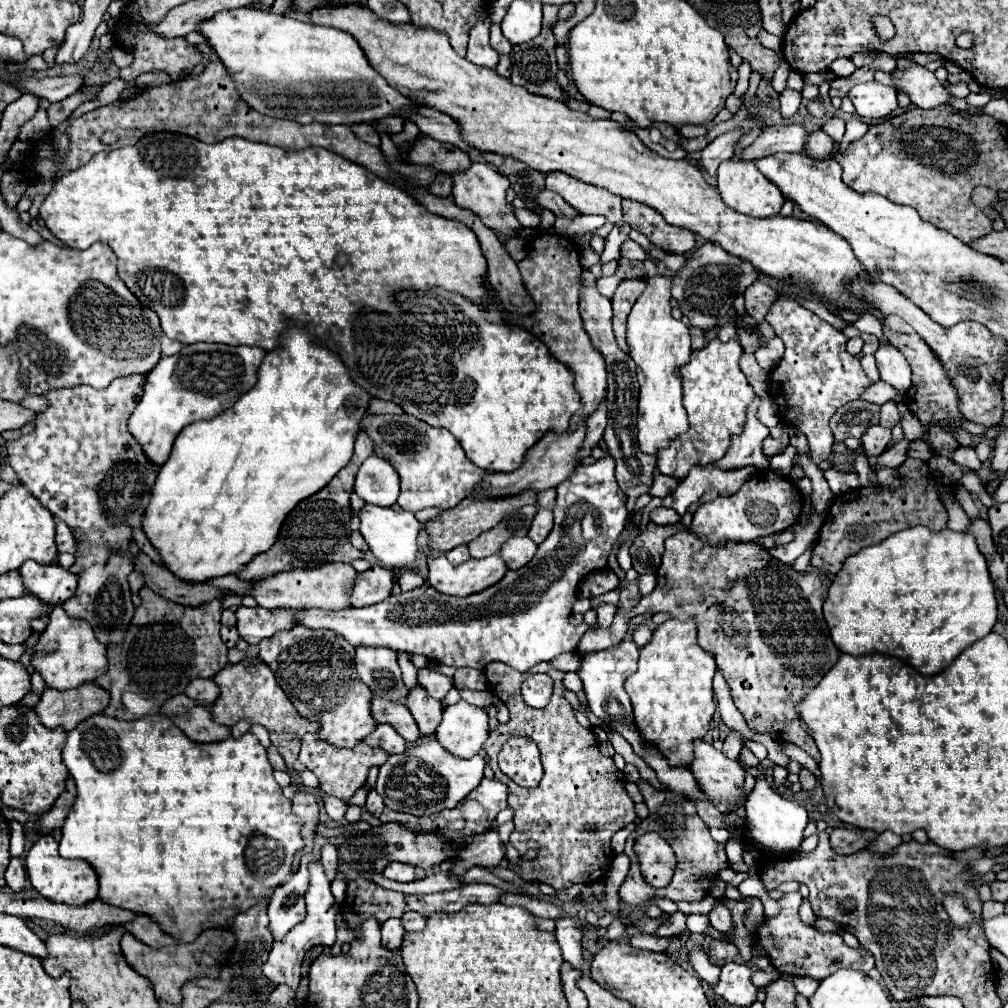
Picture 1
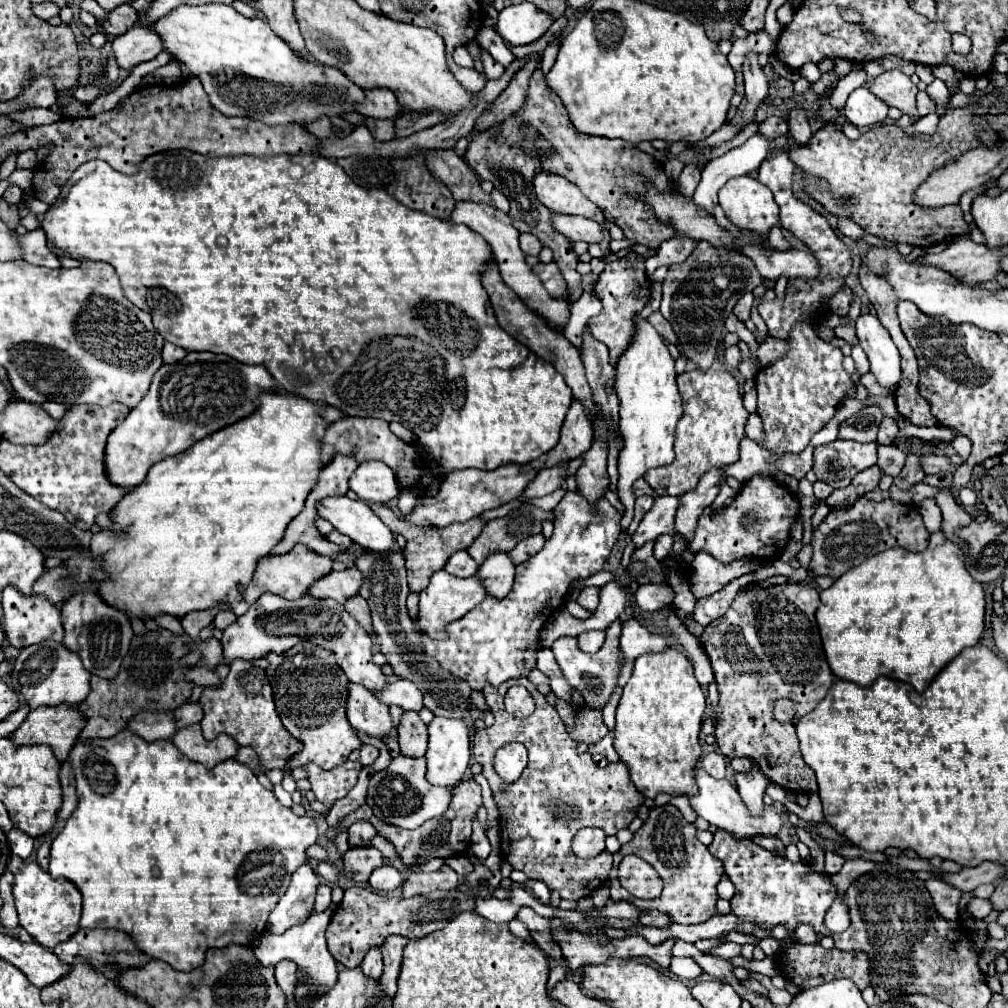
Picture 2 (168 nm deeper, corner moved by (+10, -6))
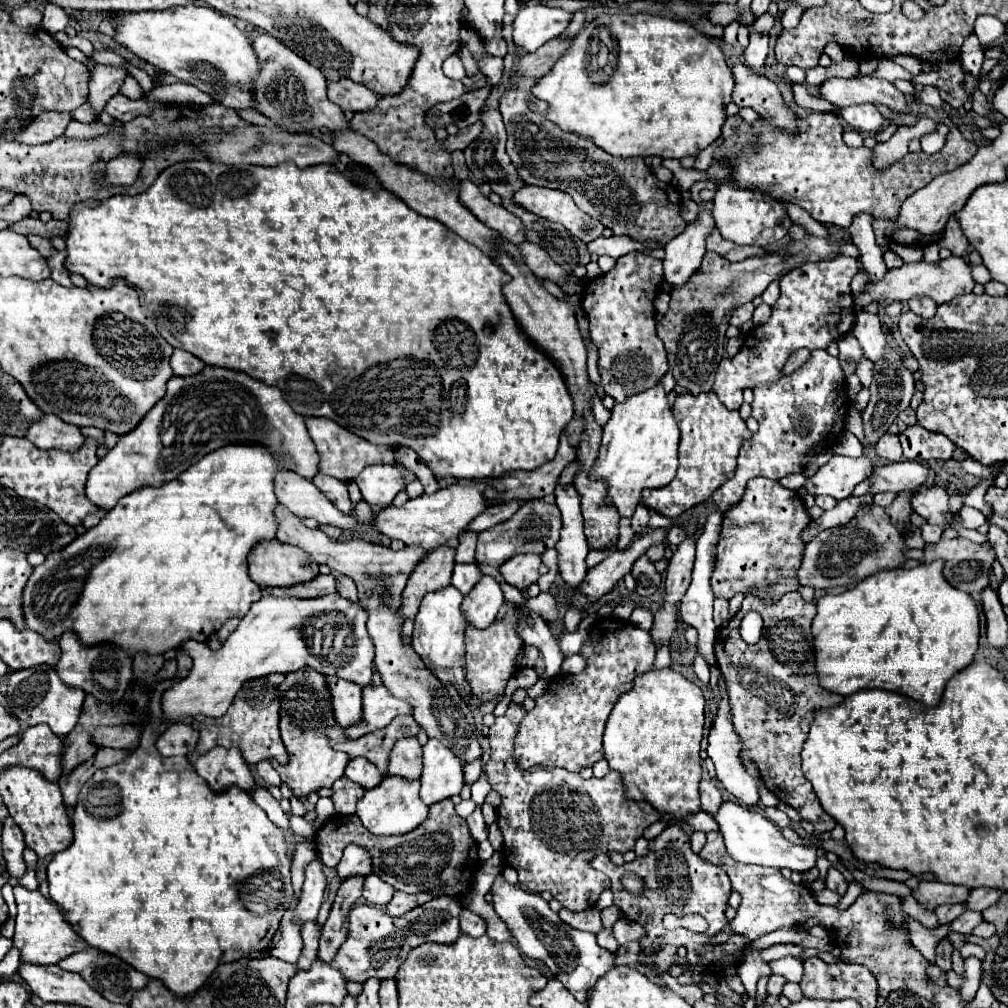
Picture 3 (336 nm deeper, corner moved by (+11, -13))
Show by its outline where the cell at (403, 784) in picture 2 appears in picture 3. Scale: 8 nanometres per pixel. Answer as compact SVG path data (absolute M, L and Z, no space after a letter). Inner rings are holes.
M388 775L382 779L380 785L368 789L364 797L358 801L356 815L360 817L362 825L374 835L404 835L422 825L428 817L428 805L418 795L420 781L408 781L398 775Z

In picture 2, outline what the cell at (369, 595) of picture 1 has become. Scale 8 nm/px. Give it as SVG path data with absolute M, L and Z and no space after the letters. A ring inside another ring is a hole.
M347 568L341 572L333 570L331 574L319 578L319 582L311 584L311 590L307 594L311 594L313 598L333 598L343 604L347 598L351 598L359 592L361 580L363 580L363 576L355 568Z

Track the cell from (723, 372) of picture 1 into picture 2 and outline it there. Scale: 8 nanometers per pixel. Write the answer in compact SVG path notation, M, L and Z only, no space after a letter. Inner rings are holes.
M723 348L719 360L707 370L691 370L677 376L677 388L683 400L683 418L677 424L675 436L675 462L671 466L655 468L645 474L645 482L657 496L681 496L695 490L699 478L711 470L733 464L739 460L739 442L745 436L745 422L749 412L741 404L741 394L735 378L723 366Z

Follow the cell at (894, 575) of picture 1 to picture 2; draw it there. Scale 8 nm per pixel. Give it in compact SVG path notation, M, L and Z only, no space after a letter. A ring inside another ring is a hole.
M937 532L931 534L925 552L913 554L901 548L881 552L867 558L861 566L851 568L831 588L823 590L817 608L817 626L833 674L861 686L869 686L879 676L889 676L923 692L947 662L963 648L975 646L985 626L985 594L981 584L963 568L961 554L959 544Z

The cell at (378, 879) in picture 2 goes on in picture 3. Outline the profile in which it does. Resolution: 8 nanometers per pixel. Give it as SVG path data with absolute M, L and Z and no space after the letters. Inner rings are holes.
M370 873L370 875L366 877L364 893L362 893L362 895L364 895L364 899L366 899L368 903L388 905L390 899L392 899L392 895L394 895L394 889L392 889L386 881L382 881L378 875Z

